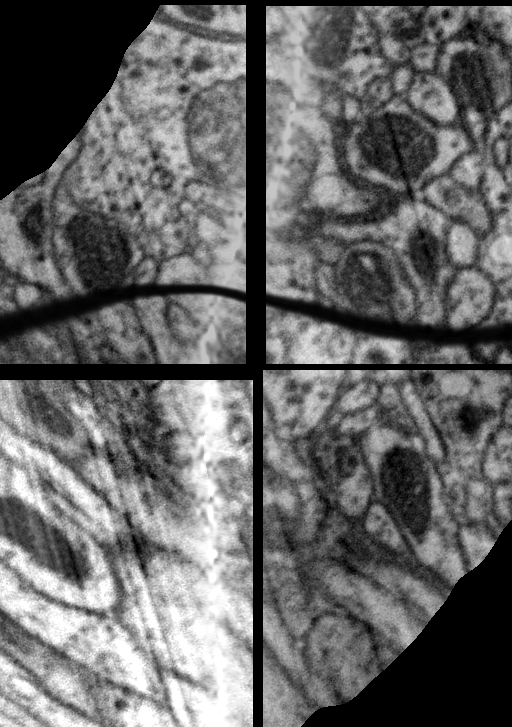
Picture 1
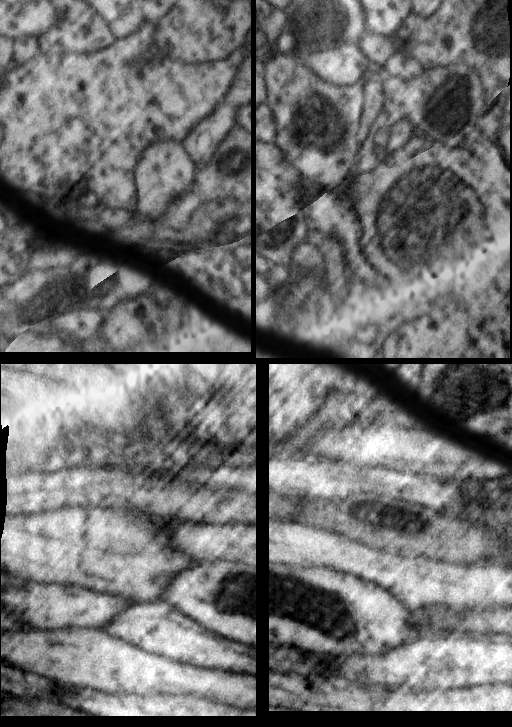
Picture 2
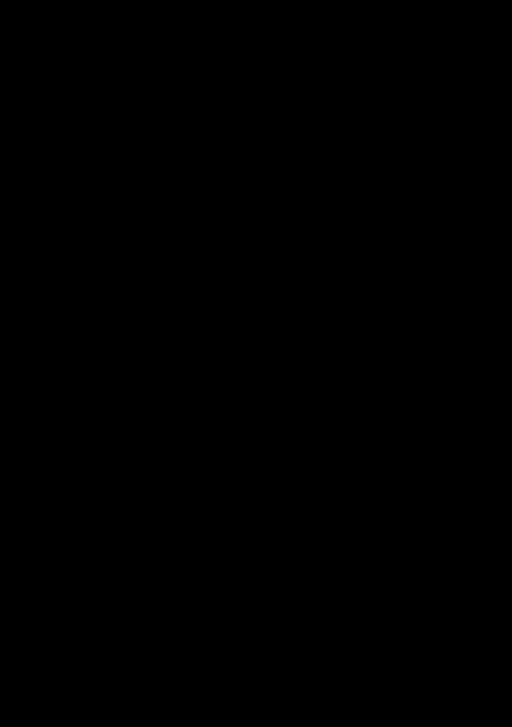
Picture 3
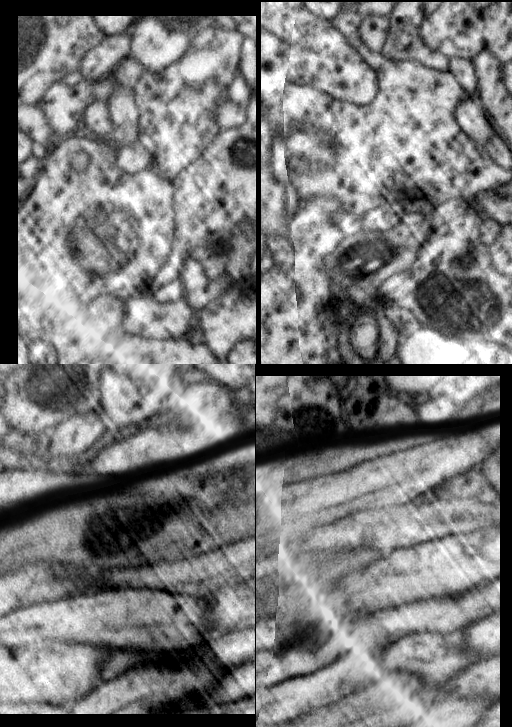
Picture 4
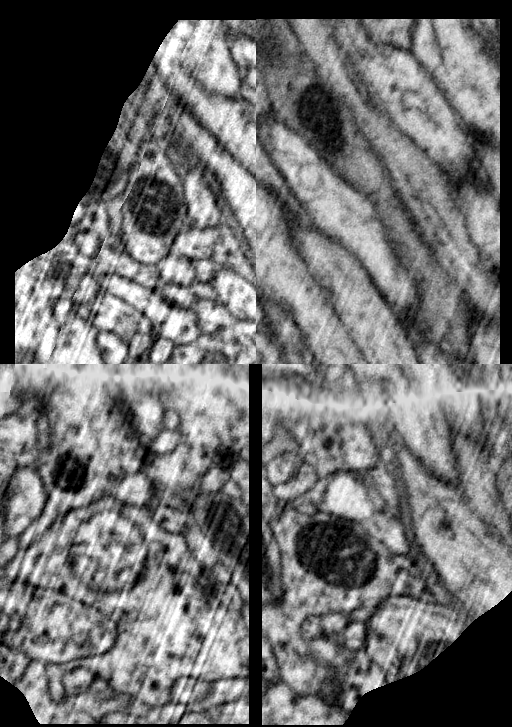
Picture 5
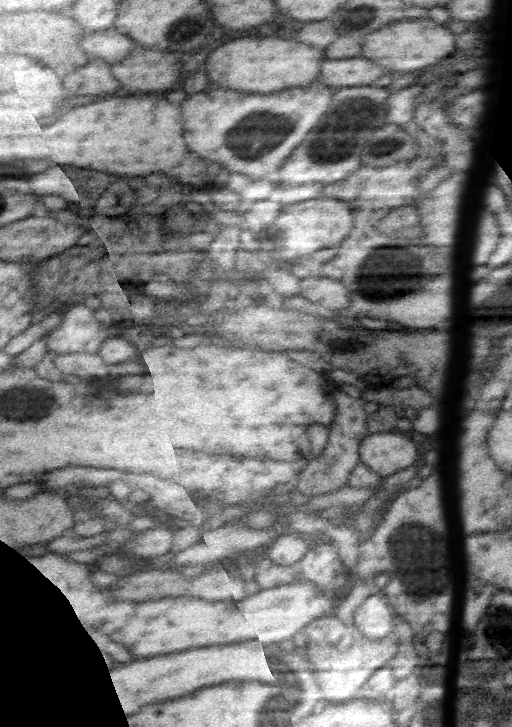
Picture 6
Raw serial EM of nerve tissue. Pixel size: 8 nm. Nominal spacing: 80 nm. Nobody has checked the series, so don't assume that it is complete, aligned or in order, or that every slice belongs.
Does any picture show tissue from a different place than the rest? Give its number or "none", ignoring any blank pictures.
6

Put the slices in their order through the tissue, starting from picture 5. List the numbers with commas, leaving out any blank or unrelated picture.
5, 4, 2, 1

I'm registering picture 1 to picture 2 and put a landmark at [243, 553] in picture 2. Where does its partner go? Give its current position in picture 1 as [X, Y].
[108, 539]

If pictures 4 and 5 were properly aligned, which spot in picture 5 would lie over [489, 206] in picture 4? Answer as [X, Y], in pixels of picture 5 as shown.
[287, 640]

